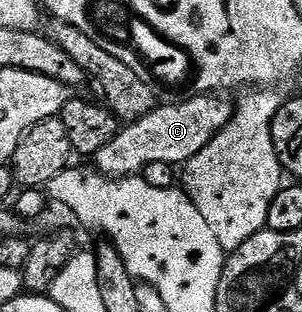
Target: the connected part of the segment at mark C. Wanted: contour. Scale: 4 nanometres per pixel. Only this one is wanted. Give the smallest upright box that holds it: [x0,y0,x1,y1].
[94,93,234,177]

